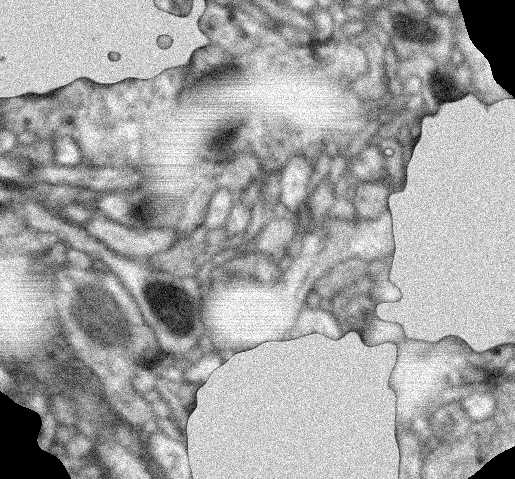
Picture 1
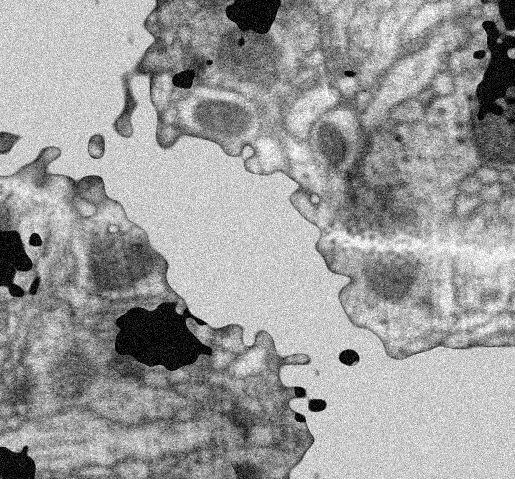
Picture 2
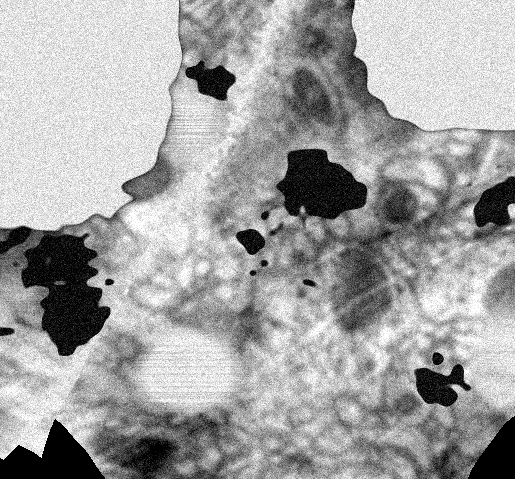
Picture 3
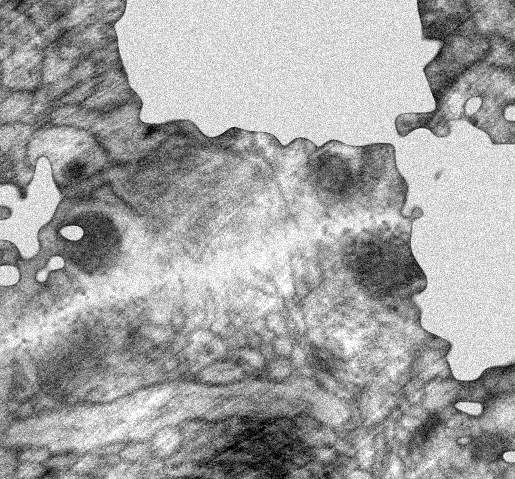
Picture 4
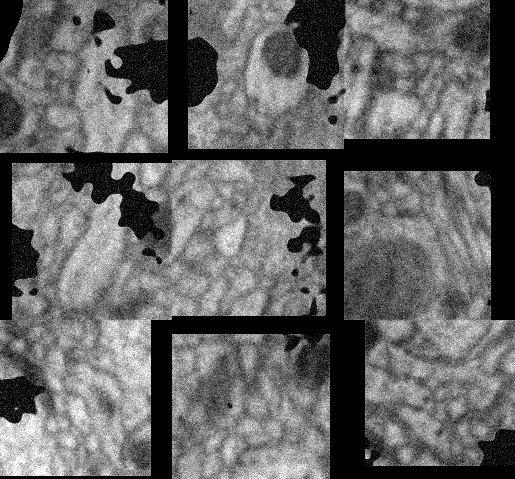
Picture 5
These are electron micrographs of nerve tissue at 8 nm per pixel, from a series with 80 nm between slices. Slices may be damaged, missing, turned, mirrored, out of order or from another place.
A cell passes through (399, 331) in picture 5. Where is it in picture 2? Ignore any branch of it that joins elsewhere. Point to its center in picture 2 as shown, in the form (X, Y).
(308, 105)

